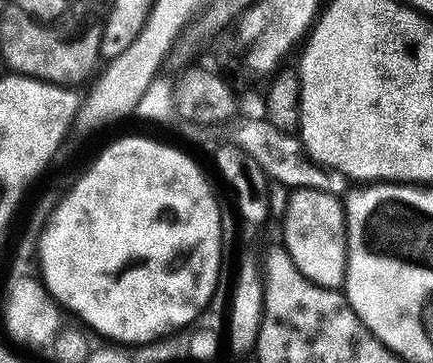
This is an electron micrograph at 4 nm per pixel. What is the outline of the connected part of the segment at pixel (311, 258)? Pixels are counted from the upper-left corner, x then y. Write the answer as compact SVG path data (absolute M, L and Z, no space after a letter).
M292 188L287 194L287 206L281 224L281 244L293 259L297 271L301 271L301 275L305 275L321 287L342 290L347 280L347 214L344 202L338 196L323 190Z

